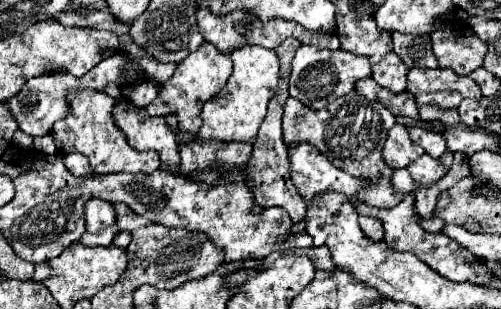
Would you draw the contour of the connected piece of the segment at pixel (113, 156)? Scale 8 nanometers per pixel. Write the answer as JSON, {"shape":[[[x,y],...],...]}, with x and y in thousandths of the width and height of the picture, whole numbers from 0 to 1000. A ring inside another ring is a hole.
{"shape":[[[160,294],[140,307],[140,372],[116,392],[104,417],[108,463],[120,495],[164,495],[180,515],[180,540],[188,560],[232,560],[251,553],[248,515],[259,482],[251,437],[232,411],[224,385],[228,320],[204,294]]]}

